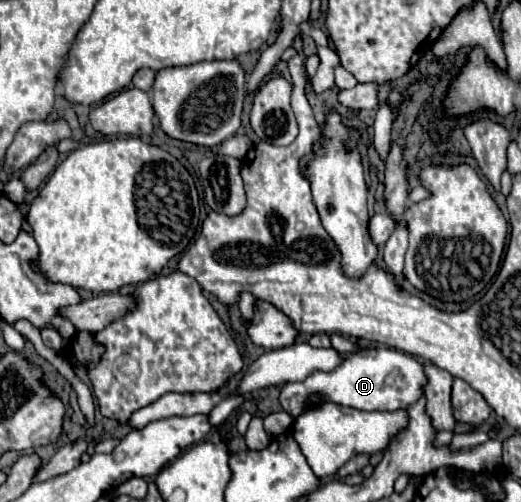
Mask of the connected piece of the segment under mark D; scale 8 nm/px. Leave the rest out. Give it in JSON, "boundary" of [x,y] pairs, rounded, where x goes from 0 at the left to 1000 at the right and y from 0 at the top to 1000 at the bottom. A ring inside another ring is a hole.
{"boundary":[[[697,695],[662,711],[662,719],[631,743],[608,739],[593,747],[585,759],[551,763],[539,775],[539,807],[559,827],[570,831],[589,815],[589,791],[597,783],[612,783],[616,799],[639,799],[662,811],[678,811],[689,819],[762,819],[789,811],[804,791],[812,791],[820,771],[820,747],[812,739],[812,723],[785,703],[770,703],[762,695]]]}

